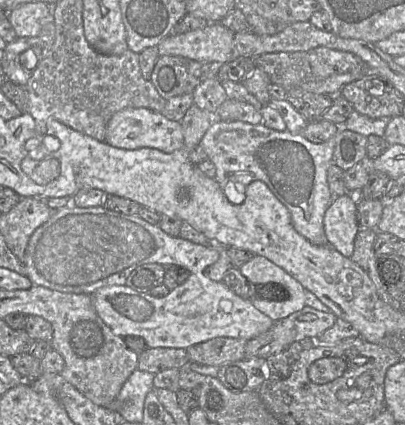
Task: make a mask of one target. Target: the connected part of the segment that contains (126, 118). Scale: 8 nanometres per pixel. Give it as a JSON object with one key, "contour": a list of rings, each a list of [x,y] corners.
{"contour":[[[125,108],[116,112],[108,121],[104,142],[127,150],[148,147],[172,153],[183,147],[184,135],[180,121],[169,120],[162,113],[148,108]]]}

